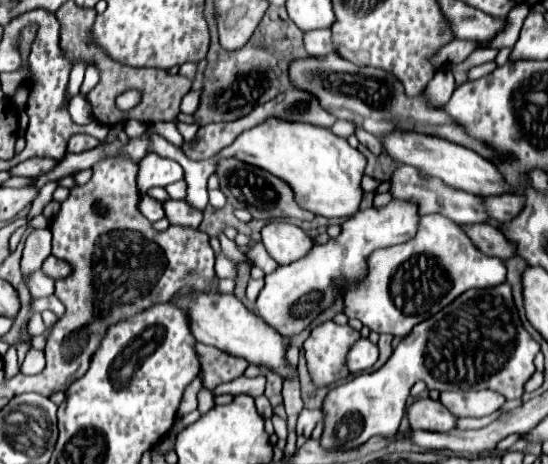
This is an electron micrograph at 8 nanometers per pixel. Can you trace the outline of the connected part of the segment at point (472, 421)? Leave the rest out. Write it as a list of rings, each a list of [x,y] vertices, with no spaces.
[[[496,411],[493,414],[483,418],[459,418],[457,420],[457,430],[471,430],[480,429],[488,426],[491,422],[495,421],[501,415],[500,411]]]

